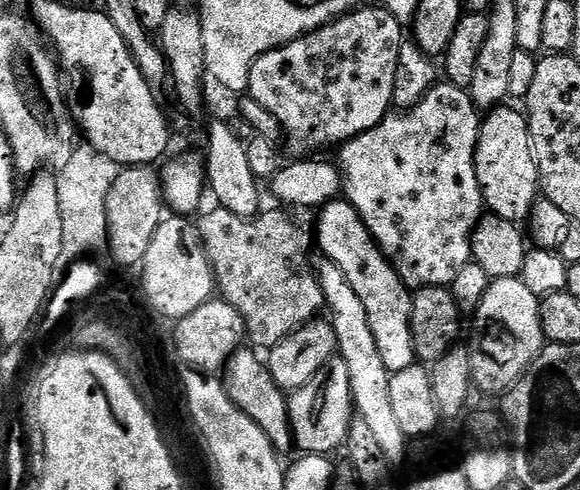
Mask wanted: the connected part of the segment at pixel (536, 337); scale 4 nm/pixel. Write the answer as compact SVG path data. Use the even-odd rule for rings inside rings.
M520 277L495 278L490 281L477 311L472 315L473 342L471 341L471 368L473 386L486 396L504 395L525 375L525 370L539 357L547 345L540 327L540 301L523 284Z

